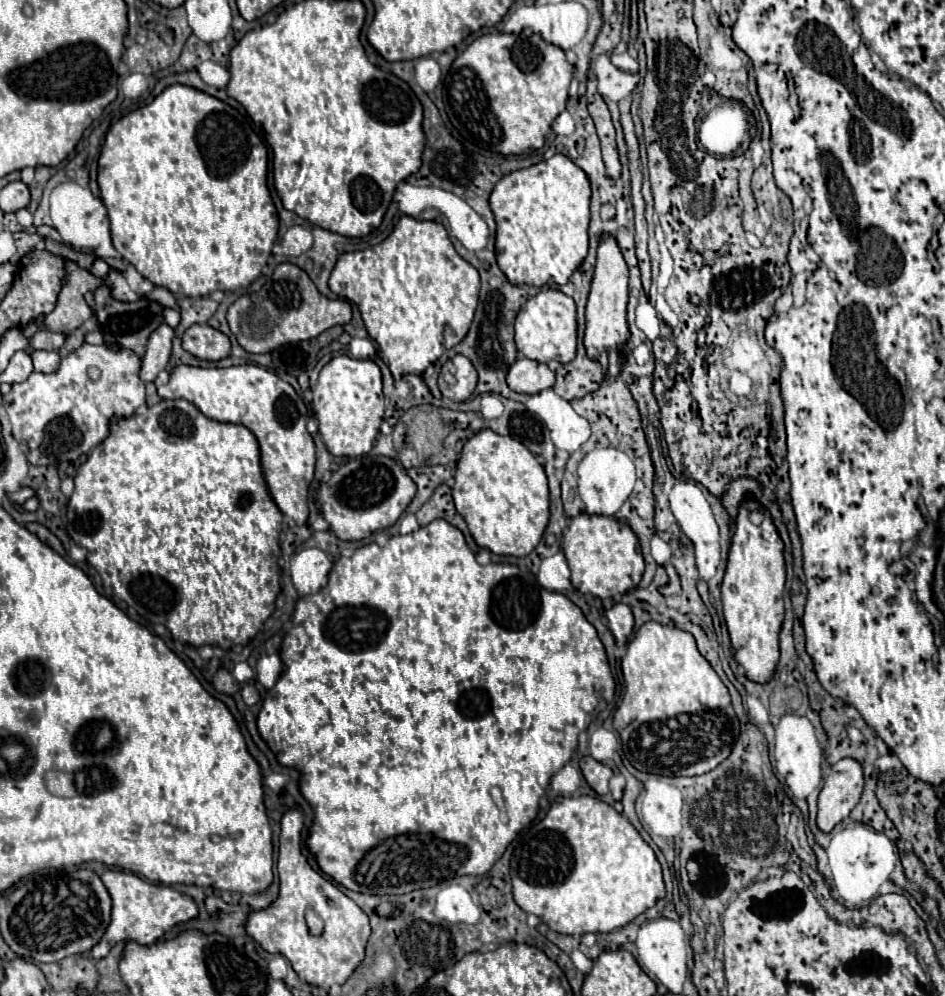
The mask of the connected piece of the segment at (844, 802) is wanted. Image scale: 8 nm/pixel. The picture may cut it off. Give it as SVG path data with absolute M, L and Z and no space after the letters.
M841 759L831 765L825 785L819 793L817 827L823 833L831 833L851 809L859 803L863 791L863 771L853 759Z

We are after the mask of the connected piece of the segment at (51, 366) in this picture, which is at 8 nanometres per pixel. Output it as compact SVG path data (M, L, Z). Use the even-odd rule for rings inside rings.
M29 351L35 371L43 373L53 373L59 367L59 353L57 351Z

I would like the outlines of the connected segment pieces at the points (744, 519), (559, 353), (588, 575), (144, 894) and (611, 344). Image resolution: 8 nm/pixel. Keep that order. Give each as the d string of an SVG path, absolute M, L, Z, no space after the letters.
M745 501L739 509L739 517L737 517L737 527L735 527L735 533L733 533L733 543L731 543L731 549L729 549L729 563L727 563L727 571L725 571L725 577L723 577L723 583L721 583L721 601L723 601L723 617L725 617L725 623L727 623L727 629L729 629L729 637L731 637L731 645L735 649L735 661L745 669L745 675L749 681L753 683L767 683L767 679L771 679L771 675L775 675L775 667L779 663L779 631L781 631L781 625L783 625L783 587L785 587L785 561L783 561L783 541L769 517L769 513L765 513L765 519L761 525L753 525L749 521L749 509L761 509L757 503L753 501Z
M545 289L529 297L515 319L515 343L519 353L533 361L547 365L551 361L569 363L575 357L577 347L577 321L573 299L557 289Z
M587 515L571 519L561 541L563 553L571 569L571 583L581 593L591 593L599 599L615 599L627 593L631 587L637 587L645 569L641 547L637 535L623 519Z
M105 871L101 875L111 899L113 899L113 911L111 911L111 925L105 931L103 939L91 949L93 959L103 959L109 955L109 951L117 943L135 941L139 945L151 945L157 939L161 939L171 927L179 923L187 923L191 919L197 919L199 911L195 901L167 885L155 885L149 881L139 879L133 873L121 873L121 871Z
M609 233L601 235L601 243L597 247L597 263L591 281L591 291L587 299L587 329L585 329L585 347L591 359L597 357L597 351L605 347L607 351L621 351L627 343L629 329L627 329L627 265L615 243L615 237Z

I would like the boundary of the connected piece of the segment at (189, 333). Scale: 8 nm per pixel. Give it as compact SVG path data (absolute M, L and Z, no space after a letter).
M191 325L183 335L183 349L205 361L221 361L229 357L229 337L209 325Z

